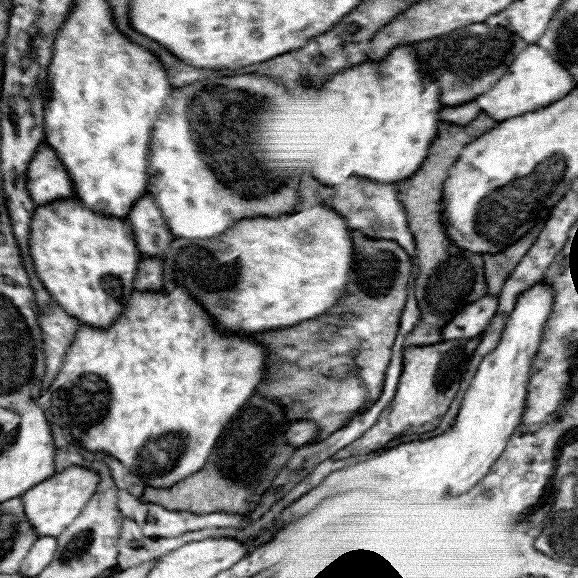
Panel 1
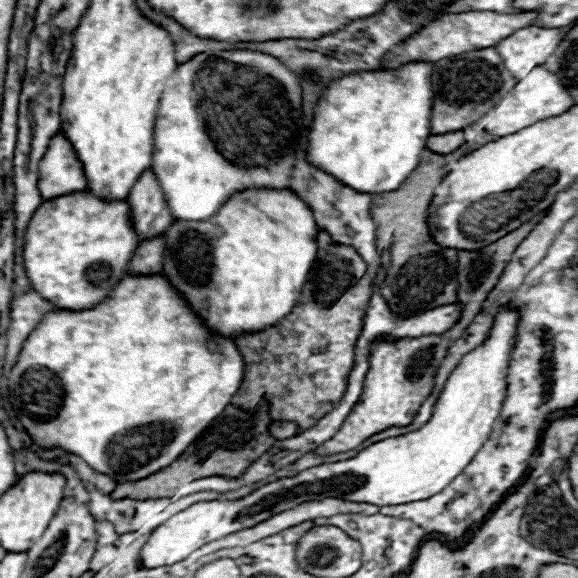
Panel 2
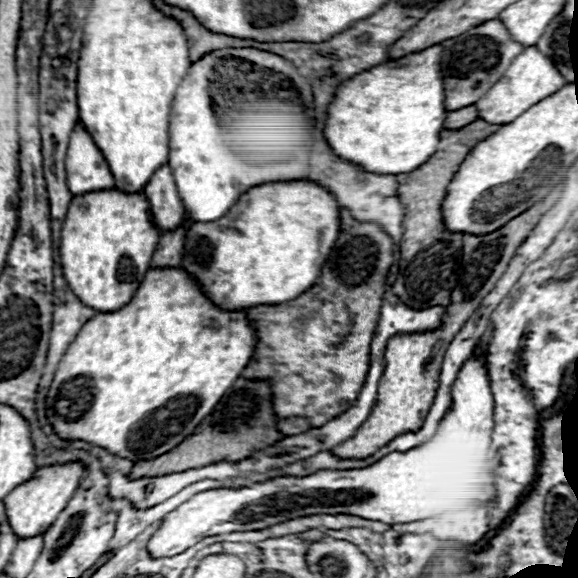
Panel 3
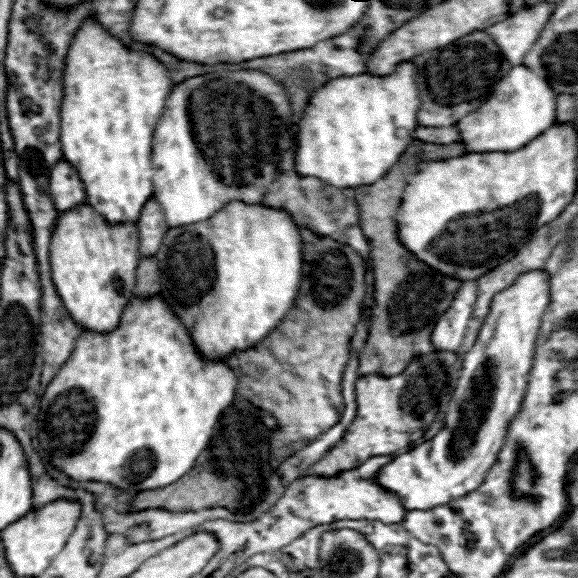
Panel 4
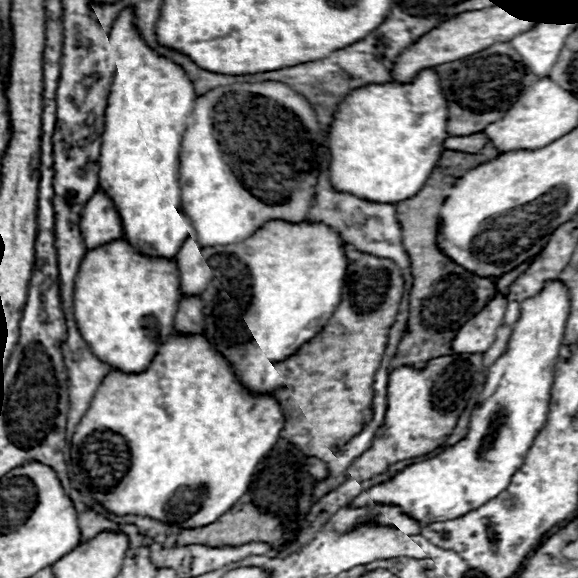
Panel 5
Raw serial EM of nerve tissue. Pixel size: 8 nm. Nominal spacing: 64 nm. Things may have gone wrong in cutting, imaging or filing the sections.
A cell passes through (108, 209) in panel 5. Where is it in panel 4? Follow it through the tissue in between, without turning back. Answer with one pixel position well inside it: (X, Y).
(67, 186)

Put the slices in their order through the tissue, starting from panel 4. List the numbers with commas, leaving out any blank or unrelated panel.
4, 5, 1, 2, 3

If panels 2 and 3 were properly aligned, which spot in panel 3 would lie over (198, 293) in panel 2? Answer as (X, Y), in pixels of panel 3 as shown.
(204, 286)

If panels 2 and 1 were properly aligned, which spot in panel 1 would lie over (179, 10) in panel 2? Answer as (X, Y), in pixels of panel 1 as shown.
(174, 32)

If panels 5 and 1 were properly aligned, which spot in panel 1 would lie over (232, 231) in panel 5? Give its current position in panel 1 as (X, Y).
(203, 229)

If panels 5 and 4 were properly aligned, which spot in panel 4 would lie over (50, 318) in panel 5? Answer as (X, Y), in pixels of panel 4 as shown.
(30, 273)

